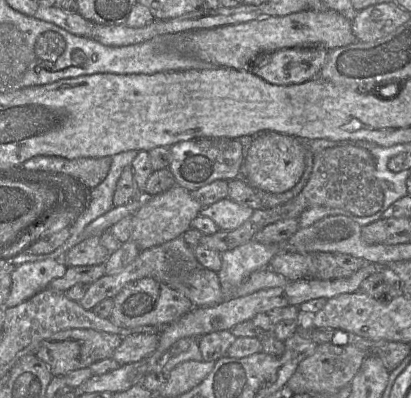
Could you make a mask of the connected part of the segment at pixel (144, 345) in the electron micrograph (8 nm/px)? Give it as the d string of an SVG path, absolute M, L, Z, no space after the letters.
M140 333L122 338L122 343L115 349L112 358L121 365L138 362L151 355L157 348L159 335Z

